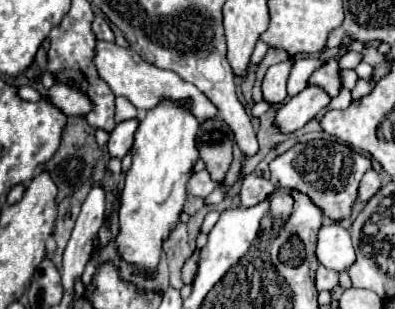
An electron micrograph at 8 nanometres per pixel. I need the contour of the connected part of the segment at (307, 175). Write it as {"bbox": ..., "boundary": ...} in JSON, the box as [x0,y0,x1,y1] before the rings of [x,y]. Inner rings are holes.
{"bbox":[269,141,371,221],"boundary":[[[307,141],[297,143],[283,155],[275,157],[269,163],[271,177],[285,189],[297,189],[321,207],[323,215],[339,221],[349,217],[351,207],[357,199],[357,187],[365,171],[371,169],[371,159],[353,151],[351,147],[337,141]]]}

